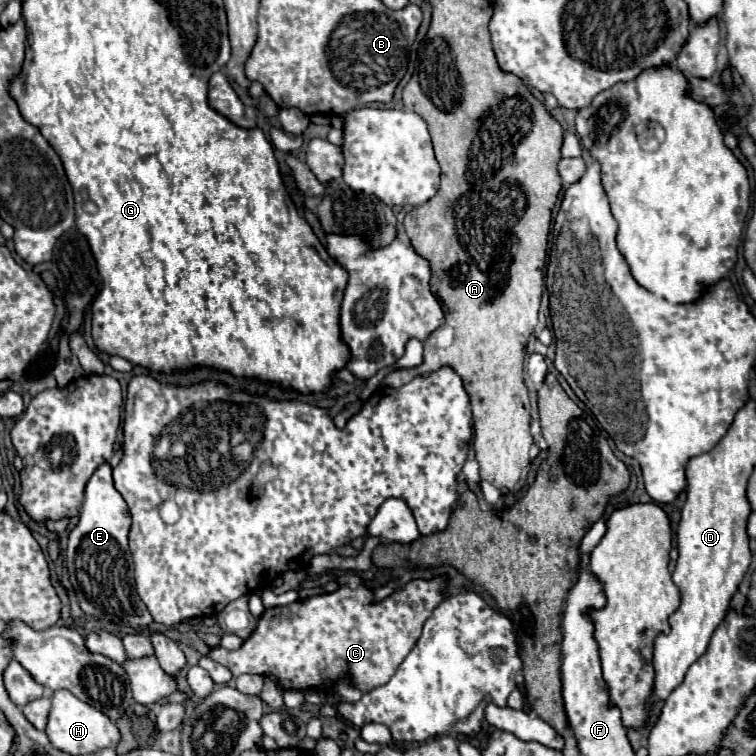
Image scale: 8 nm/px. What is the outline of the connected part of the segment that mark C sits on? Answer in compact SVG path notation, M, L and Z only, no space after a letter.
M344 573L340 579L340 589L334 593L298 599L286 607L272 607L260 617L256 631L244 641L244 645L236 651L226 651L224 647L216 647L208 653L214 661L226 665L234 677L242 673L256 673L256 675L274 675L284 689L300 689L306 691L310 687L326 689L330 683L338 681L340 677L350 675L352 683L362 691L370 691L378 685L390 681L392 673L396 673L400 661L412 651L416 645L424 621L430 617L432 609L444 599L446 583L408 583L404 589L392 593L384 601L372 605L372 591L364 587L362 579L354 573Z

